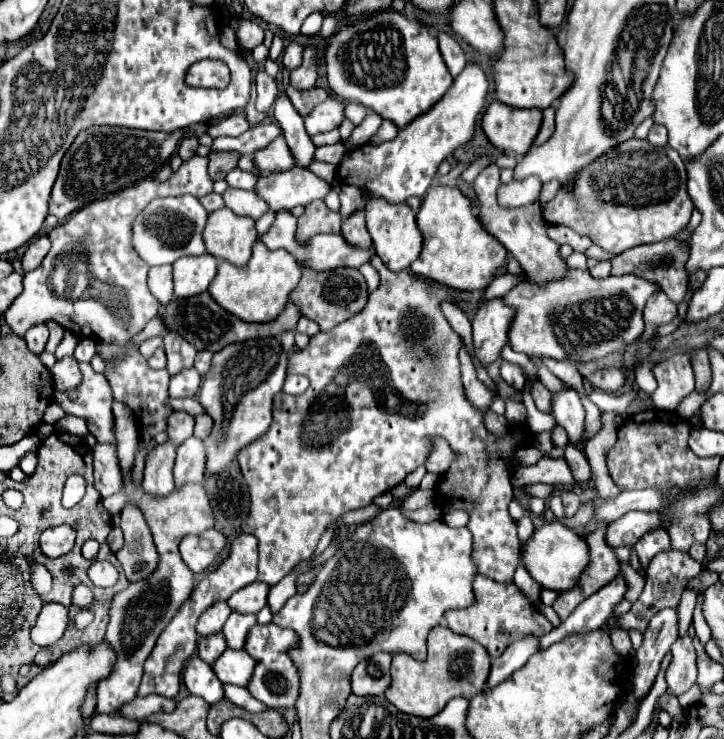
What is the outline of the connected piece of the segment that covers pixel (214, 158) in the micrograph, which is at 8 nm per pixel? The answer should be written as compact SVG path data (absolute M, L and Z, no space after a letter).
M221 151L219 153L209 153L207 171L211 173L211 179L213 181L225 179L225 175L235 167L237 159L239 159L239 153L231 153L231 151L225 151L225 153L221 153Z

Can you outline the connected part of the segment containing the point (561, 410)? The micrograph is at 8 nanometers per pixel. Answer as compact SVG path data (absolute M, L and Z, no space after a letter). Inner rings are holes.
M565 387L561 393L555 393L551 399L551 413L555 421L565 427L569 433L569 441L579 441L583 435L583 419L585 409L579 401L579 395L573 387Z

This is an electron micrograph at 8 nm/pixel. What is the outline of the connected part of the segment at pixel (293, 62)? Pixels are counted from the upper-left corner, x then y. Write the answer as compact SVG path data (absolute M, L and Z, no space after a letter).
M289 43L285 47L285 51L283 51L281 61L283 61L287 71L293 71L293 69L297 69L301 65L301 57L303 57L303 47L299 43Z

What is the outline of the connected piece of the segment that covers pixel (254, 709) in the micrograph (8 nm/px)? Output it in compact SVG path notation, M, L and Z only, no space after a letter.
M225 685L223 689L225 689L225 697L227 697L233 705L237 705L237 707L241 707L241 709L247 709L247 711L251 711L251 713L263 713L263 709L267 709L261 701L257 701L255 697L251 697L251 693L249 693L247 689L243 689L243 687Z

